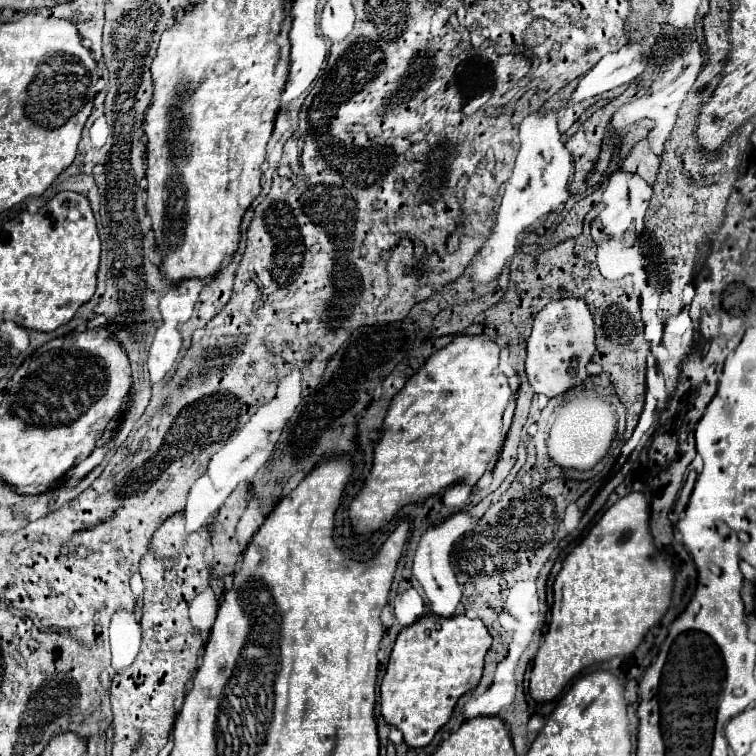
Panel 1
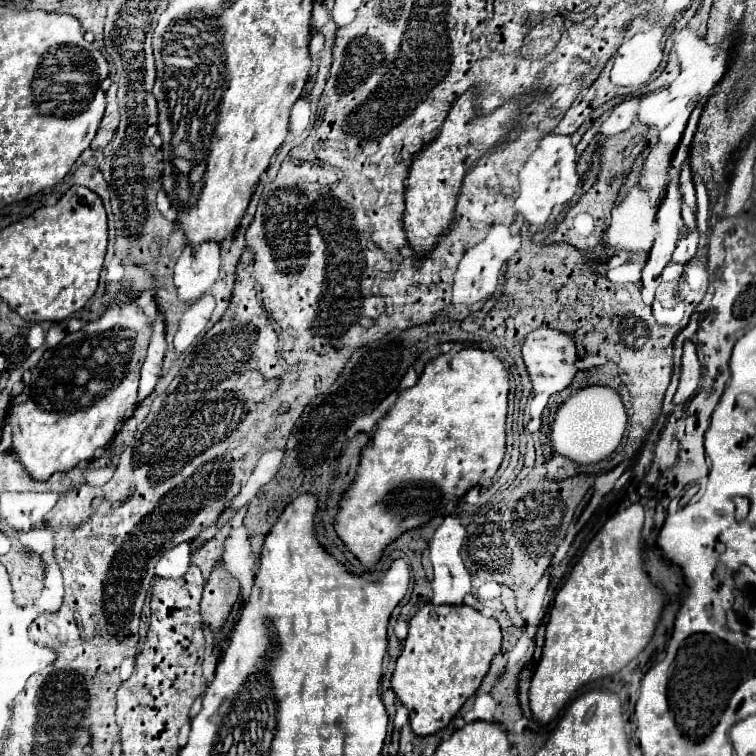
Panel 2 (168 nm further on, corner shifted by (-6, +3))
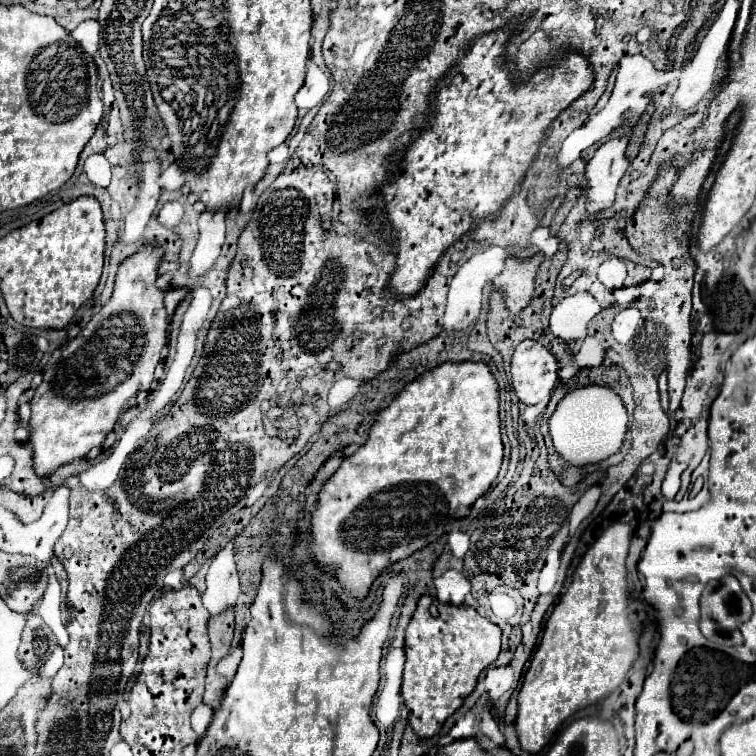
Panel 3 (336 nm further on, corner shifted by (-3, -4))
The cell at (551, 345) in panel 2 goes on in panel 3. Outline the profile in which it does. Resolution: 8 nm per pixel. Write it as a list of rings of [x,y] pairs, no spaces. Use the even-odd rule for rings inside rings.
[[[523,340],[511,358],[511,378],[517,398],[527,404],[545,400],[557,384],[559,364],[555,356],[537,340]]]

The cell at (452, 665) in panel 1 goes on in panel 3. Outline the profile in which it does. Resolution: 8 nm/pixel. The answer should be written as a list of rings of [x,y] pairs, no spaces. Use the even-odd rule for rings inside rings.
[[[421,596],[405,628],[405,670],[401,696],[409,710],[409,724],[421,738],[435,736],[443,722],[473,692],[479,674],[497,660],[501,628],[479,616],[471,606],[441,604],[433,596]]]

